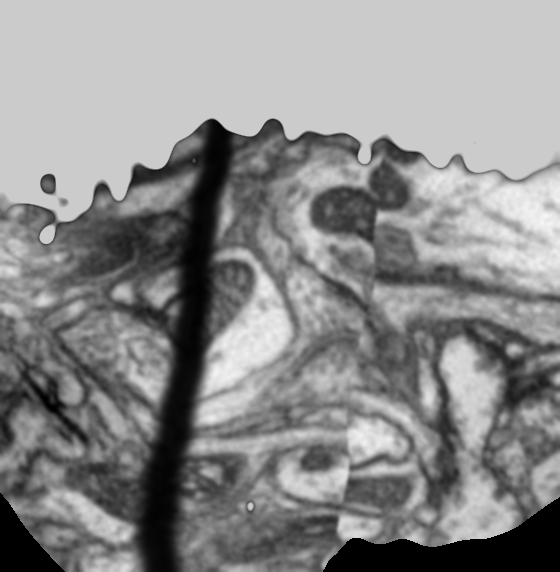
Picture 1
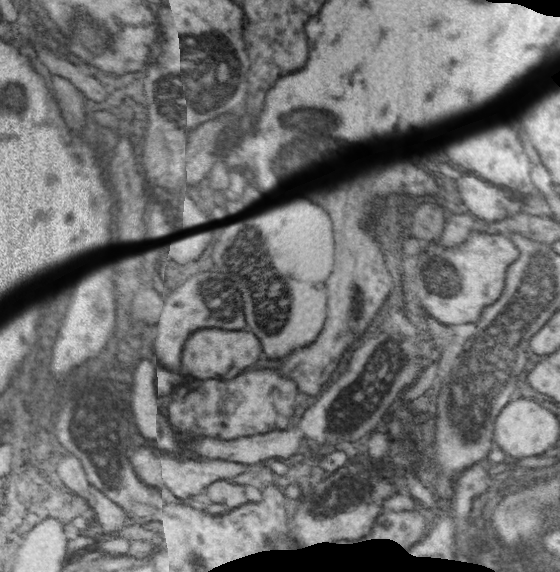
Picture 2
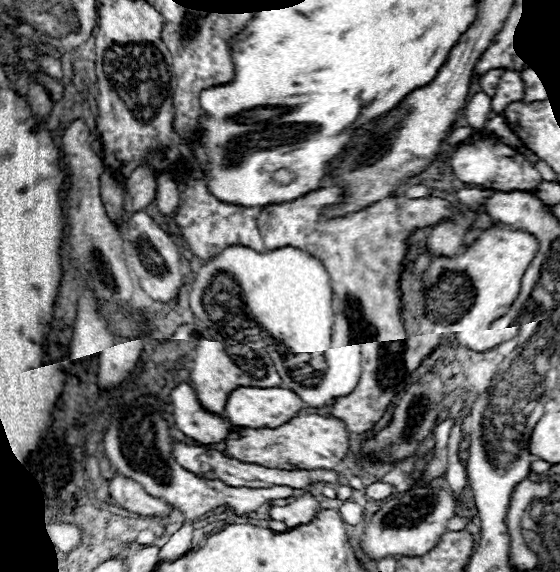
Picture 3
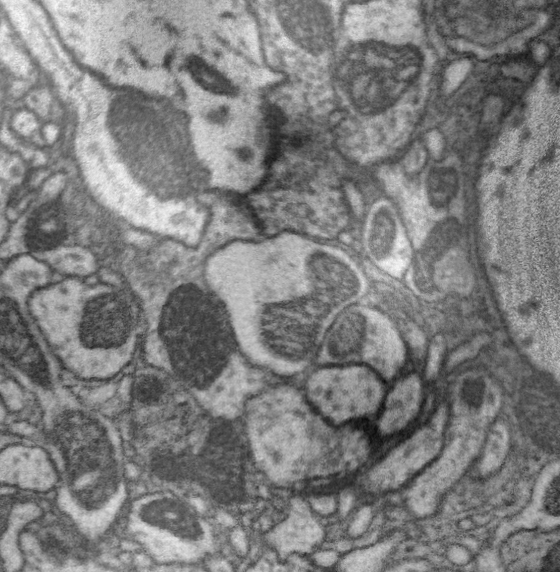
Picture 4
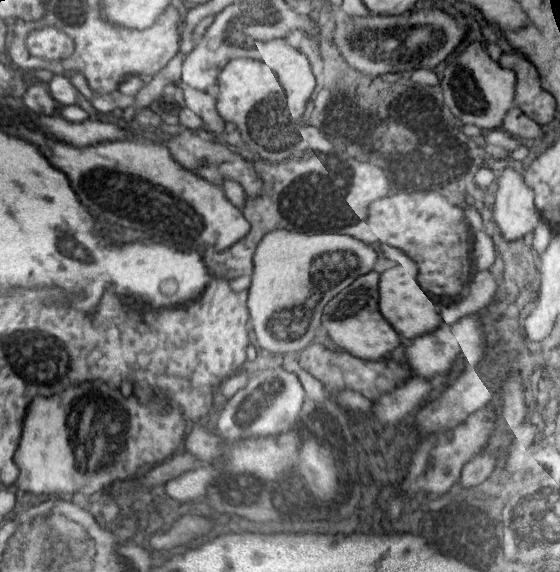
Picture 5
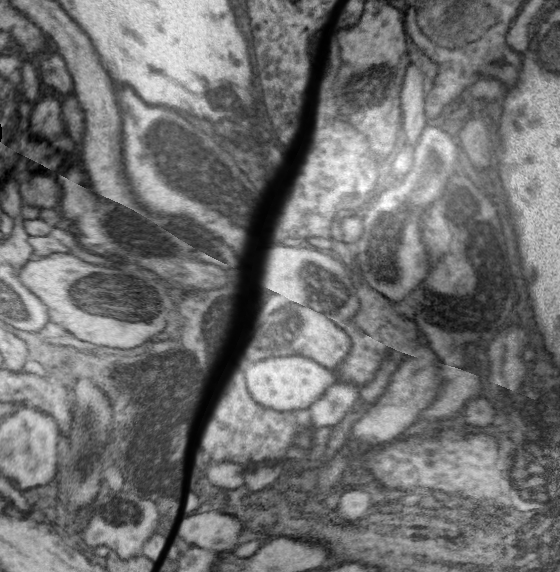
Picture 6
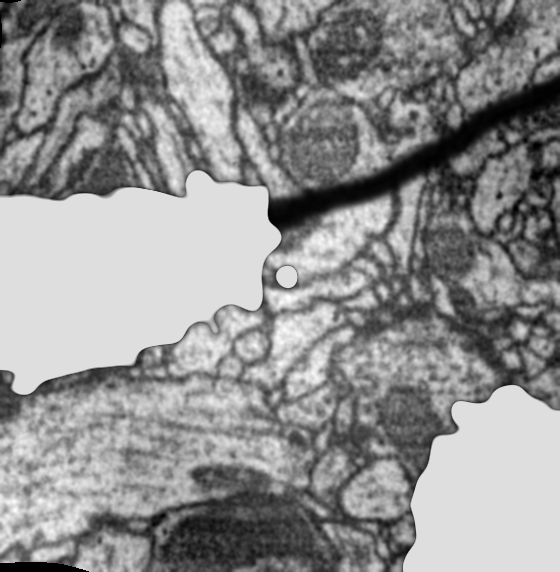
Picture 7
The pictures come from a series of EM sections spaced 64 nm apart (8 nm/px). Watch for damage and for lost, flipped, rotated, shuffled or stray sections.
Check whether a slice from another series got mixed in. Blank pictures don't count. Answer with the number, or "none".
7

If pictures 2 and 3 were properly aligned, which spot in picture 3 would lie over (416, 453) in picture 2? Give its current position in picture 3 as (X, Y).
(458, 474)

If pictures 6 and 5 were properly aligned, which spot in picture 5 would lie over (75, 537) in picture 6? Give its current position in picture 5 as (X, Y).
(471, 22)

